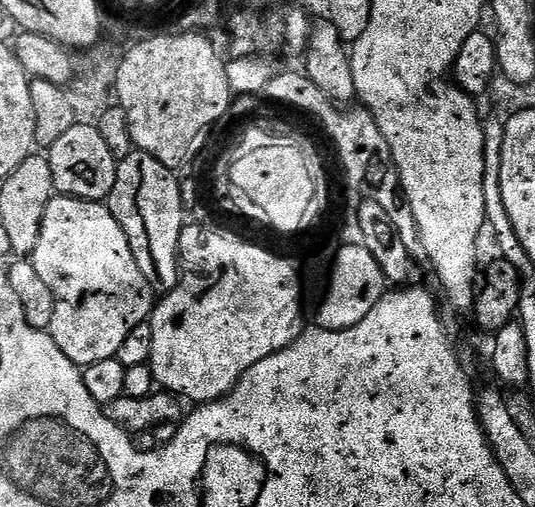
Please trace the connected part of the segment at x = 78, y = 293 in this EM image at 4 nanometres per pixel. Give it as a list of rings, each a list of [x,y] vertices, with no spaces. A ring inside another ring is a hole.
[[[51,198],[48,208],[44,208],[40,240],[36,240],[32,261],[36,273],[43,278],[44,284],[48,284],[54,297],[54,311],[48,333],[60,352],[64,352],[64,356],[68,356],[68,360],[72,360],[79,368],[117,358],[132,328],[143,325],[152,313],[150,285],[144,272],[140,272],[140,264],[136,264],[136,256],[132,256],[128,236],[124,236],[124,228],[120,228],[109,205],[85,202],[79,198]]]

